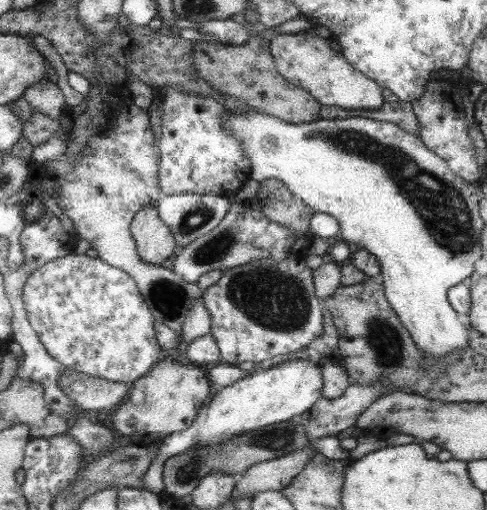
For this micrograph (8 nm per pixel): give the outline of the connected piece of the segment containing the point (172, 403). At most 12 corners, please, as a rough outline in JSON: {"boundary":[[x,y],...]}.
{"boundary":[[167,357],[112,413],[135,444],[186,430],[212,398],[206,369]]}

